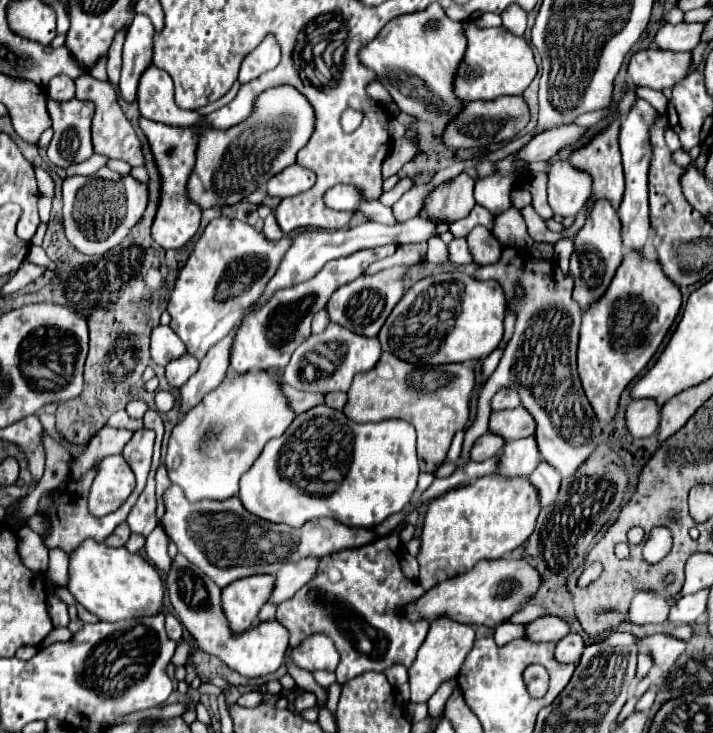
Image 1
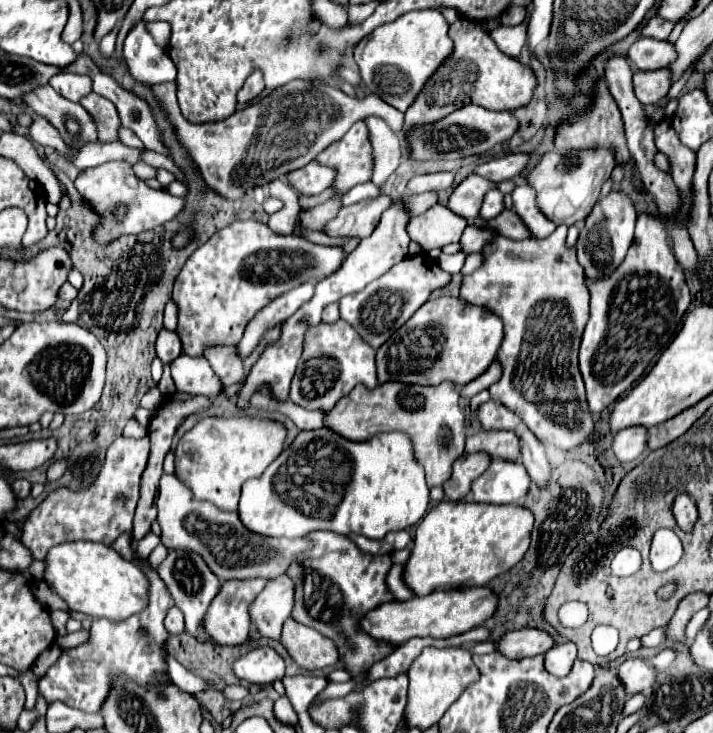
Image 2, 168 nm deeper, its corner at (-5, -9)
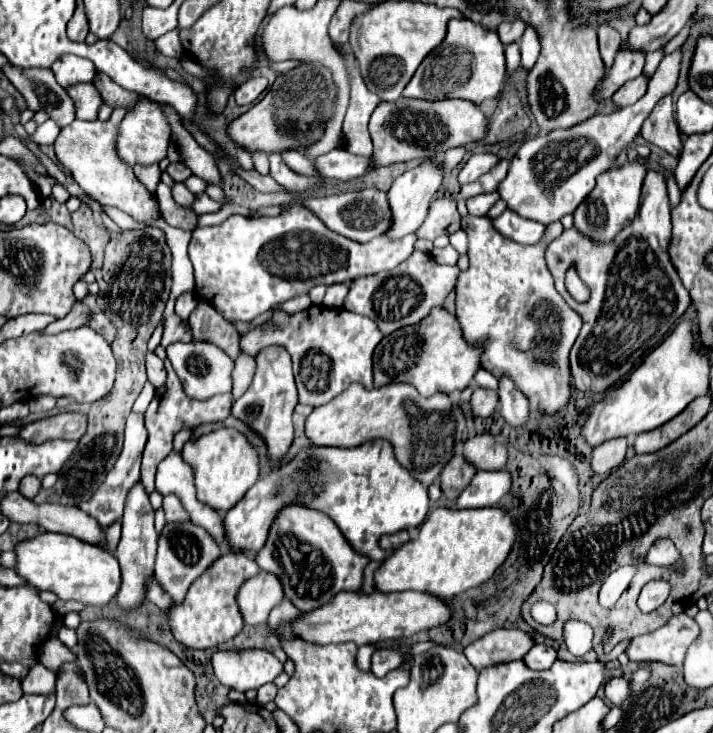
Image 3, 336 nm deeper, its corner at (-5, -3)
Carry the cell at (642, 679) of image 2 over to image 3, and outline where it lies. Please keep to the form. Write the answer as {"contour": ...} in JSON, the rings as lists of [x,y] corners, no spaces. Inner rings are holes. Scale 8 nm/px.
{"contour":[[[621,676],[617,678],[611,678],[607,684],[605,684],[605,700],[609,700],[611,704],[619,706],[627,696],[629,696],[629,682]]]}

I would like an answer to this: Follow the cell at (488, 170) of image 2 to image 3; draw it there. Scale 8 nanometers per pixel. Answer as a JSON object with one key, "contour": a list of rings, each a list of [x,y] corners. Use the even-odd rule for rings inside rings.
{"contour":[[[473,154],[459,172],[459,178],[457,178],[459,184],[463,186],[469,182],[475,182],[481,174],[489,172],[497,162],[499,162],[499,158],[495,154]]]}

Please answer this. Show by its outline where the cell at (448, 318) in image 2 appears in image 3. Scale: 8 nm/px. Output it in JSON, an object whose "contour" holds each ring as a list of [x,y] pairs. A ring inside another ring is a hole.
{"contour":[[[433,308],[431,314],[415,326],[409,326],[409,336],[405,328],[395,330],[385,336],[375,348],[373,356],[373,382],[381,388],[391,382],[409,382],[417,388],[421,396],[433,396],[435,392],[451,394],[455,390],[465,390],[471,386],[473,376],[479,368],[479,348],[471,348],[459,330],[459,322],[445,308]]]}

